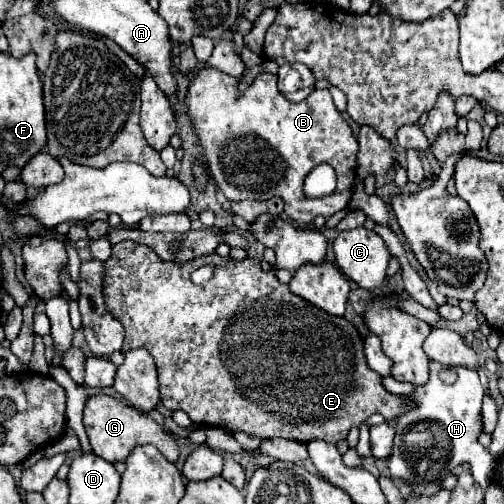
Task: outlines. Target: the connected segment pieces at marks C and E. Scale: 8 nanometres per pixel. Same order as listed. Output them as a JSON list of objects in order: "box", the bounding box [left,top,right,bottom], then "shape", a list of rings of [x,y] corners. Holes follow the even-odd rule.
[{"box":[334,228,390,290],"shape":[[[366,228],[340,232],[334,240],[336,264],[360,288],[378,290],[386,282],[390,252],[384,240]]]},{"box":[104,242,412,444],"shape":[[[120,242],[112,246],[112,258],[104,262],[106,266],[106,282],[104,282],[104,296],[106,296],[106,304],[108,304],[108,312],[112,312],[126,328],[126,338],[124,338],[124,346],[122,350],[134,350],[134,348],[146,348],[150,352],[150,356],[154,358],[156,370],[158,370],[158,380],[160,380],[160,398],[164,402],[164,406],[168,410],[184,410],[192,422],[198,424],[206,424],[206,426],[216,426],[216,428],[224,428],[224,430],[244,430],[252,436],[258,438],[288,438],[288,440],[298,440],[298,442],[310,442],[310,440],[324,440],[330,444],[336,444],[338,440],[346,438],[348,430],[352,426],[360,426],[362,422],[366,422],[368,416],[372,414],[382,414],[386,420],[400,416],[402,412],[406,412],[408,408],[412,408],[410,402],[402,400],[402,396],[394,396],[390,392],[384,390],[382,386],[382,378],[380,374],[376,374],[368,364],[366,364],[366,356],[364,356],[364,348],[362,348],[362,336],[360,332],[342,316],[330,316],[324,310],[312,306],[310,302],[304,302],[302,298],[294,296],[288,290],[288,284],[280,284],[274,270],[264,272],[260,268],[260,262],[246,256],[242,262],[234,262],[232,258],[222,258],[218,254],[210,254],[210,256],[202,256],[196,258],[196,262],[166,262],[160,260],[158,254],[154,250],[150,250],[148,246],[136,244],[136,242]],[[200,266],[214,266],[214,276],[210,278],[208,286],[196,286],[190,282],[190,274],[194,272],[194,268]]]}]

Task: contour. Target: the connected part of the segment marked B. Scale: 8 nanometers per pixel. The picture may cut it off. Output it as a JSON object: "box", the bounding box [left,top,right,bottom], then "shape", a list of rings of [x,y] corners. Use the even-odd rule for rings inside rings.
{"box":[188,68,358,224],"shape":[[[202,68],[190,88],[188,88],[188,114],[194,122],[198,144],[204,150],[210,174],[216,186],[226,194],[228,200],[270,200],[274,196],[282,198],[284,212],[294,222],[310,224],[316,216],[330,218],[338,210],[344,210],[352,198],[352,188],[356,184],[356,154],[358,140],[352,136],[348,122],[336,110],[332,102],[332,94],[328,90],[314,90],[304,102],[290,102],[278,90],[276,74],[260,74],[248,86],[244,94],[238,96],[236,86],[238,78],[228,76],[216,68]],[[318,164],[330,164],[336,172],[336,188],[330,196],[320,200],[312,200],[304,194],[304,178]]]}

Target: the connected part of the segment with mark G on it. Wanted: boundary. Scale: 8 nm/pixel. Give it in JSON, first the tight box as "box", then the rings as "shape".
{"box":[84,396,180,462],"shape":[[[90,396],[86,400],[84,406],[84,426],[86,426],[86,434],[90,438],[90,444],[94,448],[94,454],[98,454],[100,458],[108,460],[108,462],[120,462],[126,460],[130,450],[134,450],[136,446],[142,444],[152,444],[156,446],[170,462],[176,462],[180,456],[180,448],[176,444],[176,438],[158,422],[154,422],[146,412],[140,412],[112,396]]]}

